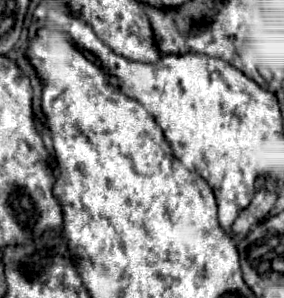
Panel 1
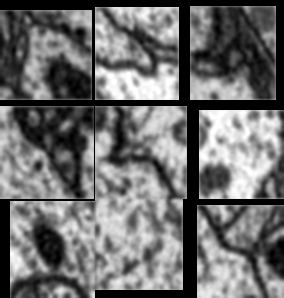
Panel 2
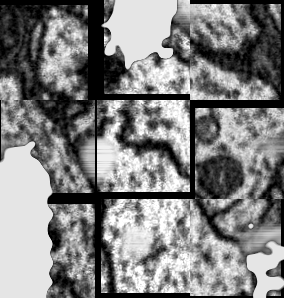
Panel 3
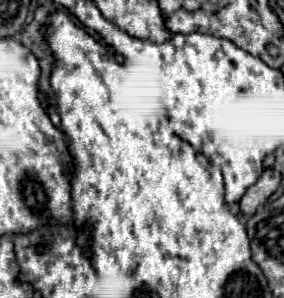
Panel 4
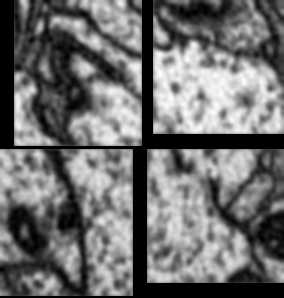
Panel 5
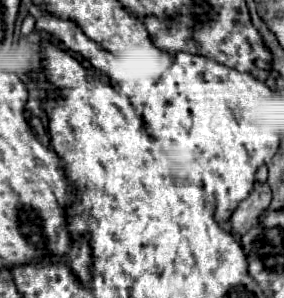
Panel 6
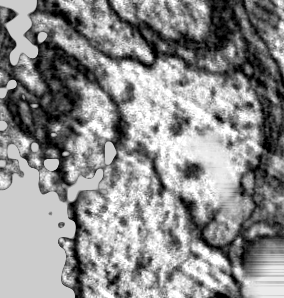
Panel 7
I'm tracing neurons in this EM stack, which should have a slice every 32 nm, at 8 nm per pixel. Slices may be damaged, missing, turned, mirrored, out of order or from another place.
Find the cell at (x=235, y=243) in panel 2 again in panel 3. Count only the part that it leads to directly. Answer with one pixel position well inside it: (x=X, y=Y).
(x=240, y=224)

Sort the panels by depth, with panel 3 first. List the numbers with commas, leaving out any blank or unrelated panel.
3, 2, 7, 5, 6, 4, 1

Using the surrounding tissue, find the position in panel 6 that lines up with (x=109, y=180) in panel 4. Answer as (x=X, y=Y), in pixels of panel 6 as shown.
(x=102, y=202)

